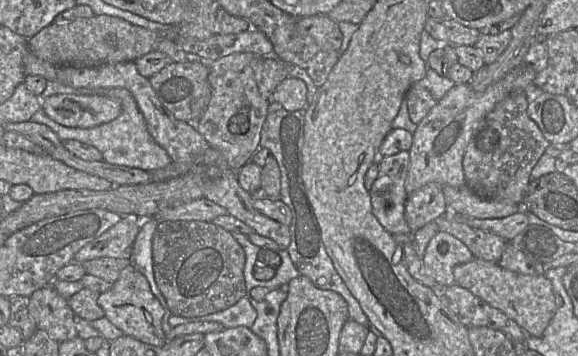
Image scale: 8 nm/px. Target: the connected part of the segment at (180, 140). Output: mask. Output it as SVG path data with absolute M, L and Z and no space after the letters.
M27 50L23 57L23 71L26 76L39 75L44 77L47 81L59 82L77 89L127 89L132 94L138 109L145 119L148 132L155 142L168 153L172 161L192 161L192 159L205 152L210 146L196 130L194 123L177 120L173 114L161 104L151 86L149 78L142 76L138 72L135 62L120 62L86 68L58 67L39 59Z

